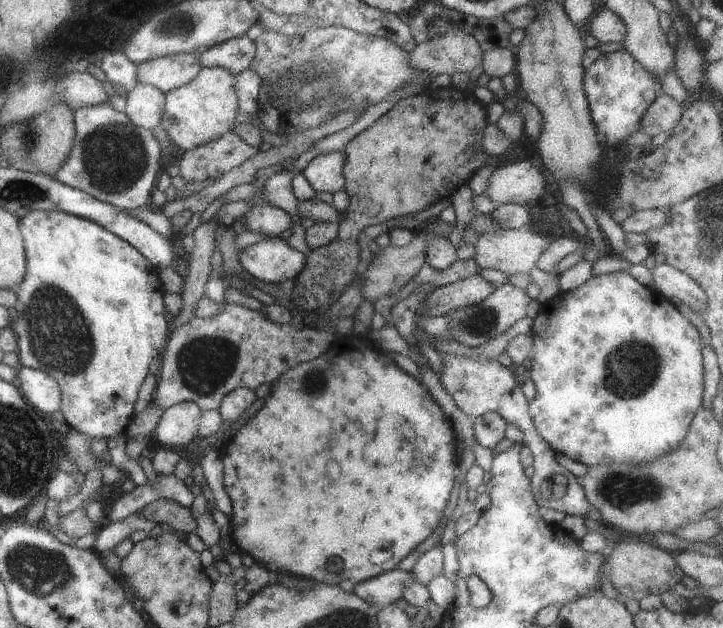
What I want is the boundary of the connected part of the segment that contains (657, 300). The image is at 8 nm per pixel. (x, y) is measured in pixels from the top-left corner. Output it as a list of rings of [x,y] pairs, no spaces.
[[[627,271],[612,272],[592,276],[583,284],[567,292],[558,292],[555,296],[540,303],[540,309],[532,318],[530,327],[532,352],[526,363],[529,378],[534,384],[535,397],[528,402],[528,413],[537,434],[554,450],[569,460],[581,462],[586,467],[601,464],[601,458],[627,464],[643,464],[649,458],[675,448],[685,436],[687,426],[695,410],[701,406],[701,348],[702,343],[695,326],[662,294],[635,281]]]

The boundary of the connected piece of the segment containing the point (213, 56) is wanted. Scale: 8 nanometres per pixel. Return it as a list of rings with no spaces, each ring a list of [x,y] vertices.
[[[245,33],[207,47],[197,55],[201,67],[226,68],[232,75],[245,70],[254,57],[254,41]]]

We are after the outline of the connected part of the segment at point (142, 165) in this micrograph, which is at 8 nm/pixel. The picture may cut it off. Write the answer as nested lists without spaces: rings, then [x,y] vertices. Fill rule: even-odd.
[[[108,104],[73,112],[74,139],[66,159],[54,170],[54,178],[121,211],[144,208],[159,176],[159,143],[149,129],[134,125],[124,112],[117,112]]]

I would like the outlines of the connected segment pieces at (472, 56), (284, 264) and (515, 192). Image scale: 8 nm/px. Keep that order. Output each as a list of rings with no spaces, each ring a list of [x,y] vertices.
[[[461,29],[417,43],[408,52],[408,63],[433,75],[455,72],[463,74],[480,66],[482,50],[477,41]]]
[[[285,235],[265,238],[260,242],[248,245],[238,251],[239,267],[251,274],[253,278],[265,283],[280,285],[287,279],[295,278],[306,265],[306,255],[289,247],[285,242]]]
[[[525,159],[499,164],[491,173],[483,193],[496,206],[507,203],[531,206],[543,196],[545,185],[550,181],[541,172],[539,167]]]

